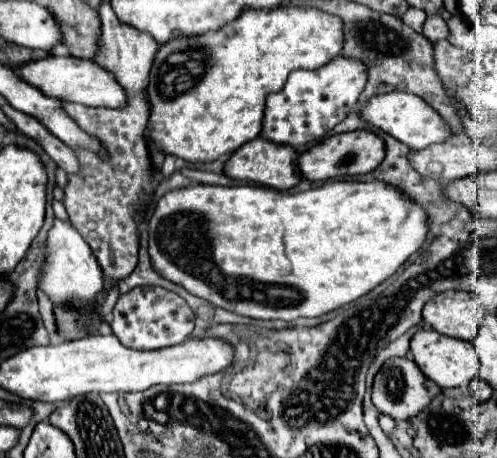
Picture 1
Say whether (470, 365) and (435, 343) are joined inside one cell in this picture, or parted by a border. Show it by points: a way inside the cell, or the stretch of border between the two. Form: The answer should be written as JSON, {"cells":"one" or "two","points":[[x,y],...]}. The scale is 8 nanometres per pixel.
{"cells":"one","points":[[454,346]]}

